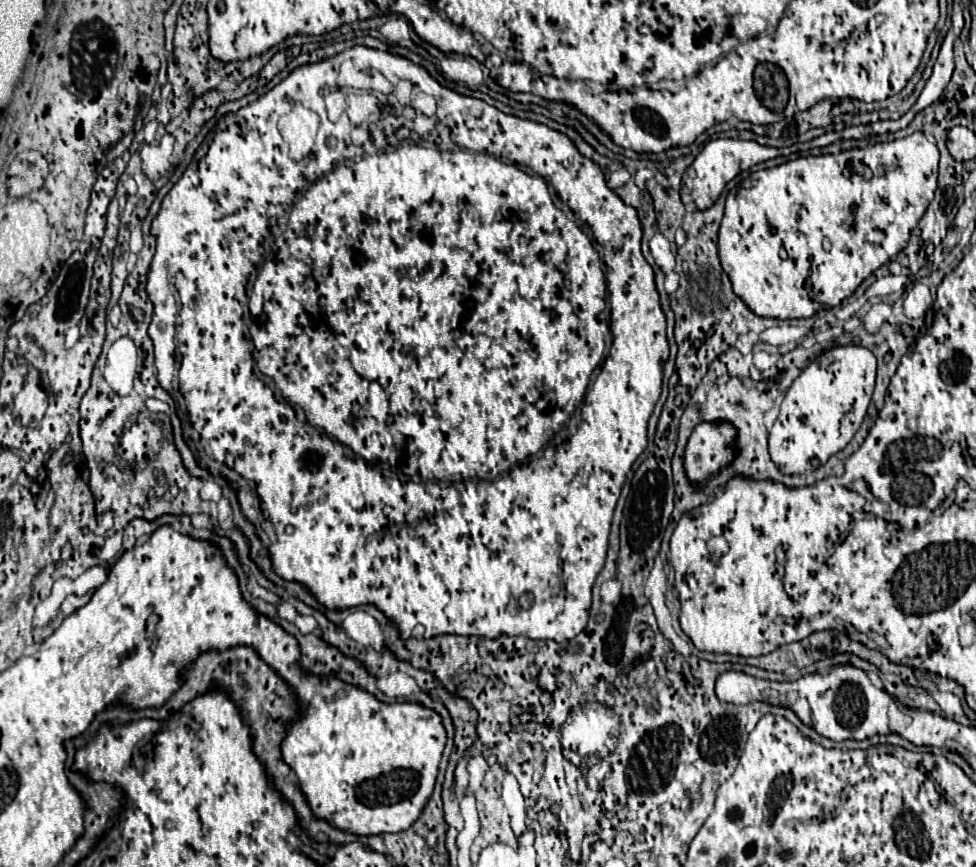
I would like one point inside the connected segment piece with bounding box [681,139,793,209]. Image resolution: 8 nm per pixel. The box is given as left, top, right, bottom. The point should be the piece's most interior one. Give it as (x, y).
(703, 181)

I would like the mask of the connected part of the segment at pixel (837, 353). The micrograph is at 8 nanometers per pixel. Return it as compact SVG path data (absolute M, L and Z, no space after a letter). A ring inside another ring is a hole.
M835 347L817 357L789 387L781 413L769 431L769 453L787 475L813 471L841 451L861 427L871 403L877 359L867 347Z

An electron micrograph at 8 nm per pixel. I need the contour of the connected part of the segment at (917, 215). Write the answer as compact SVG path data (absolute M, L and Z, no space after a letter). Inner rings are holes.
M915 131L913 135L907 135L903 139L895 139L895 141L887 141L887 143L875 143L875 145L865 147L865 149L849 149L849 151L839 151L839 153L833 153L833 155L819 155L819 157L815 157L815 155L799 157L799 159L787 161L783 165L751 173L751 187L741 187L739 185L739 187L729 191L727 203L725 203L725 215L723 215L723 221L721 221L721 227L718 231L717 247L719 247L721 267L733 283L733 291L747 303L747 307L753 313L757 313L761 317L775 317L775 319L811 317L813 313L817 313L823 307L839 305L843 299L853 295L853 291L863 283L863 279L867 279L875 269L889 263L899 251L905 249L905 245L909 241L909 235L911 235L911 229L917 227L919 219L923 217L929 203L933 201L933 193L937 189L937 171L939 171L939 149L937 149L937 145L931 143L925 137L923 131ZM865 171L869 171L873 175L865 179L863 177ZM859 209L861 209L861 219L855 219L855 211L859 213ZM769 225L777 229L777 235L769 233ZM781 245L789 253L787 259L779 257L779 247Z

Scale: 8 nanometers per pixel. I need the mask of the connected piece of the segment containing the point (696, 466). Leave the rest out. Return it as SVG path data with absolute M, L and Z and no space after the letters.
M701 423L695 427L687 449L685 449L685 471L693 483L703 483L707 477L713 477L723 465L727 465L733 459L733 445L735 439L735 429L727 423L723 425L713 425L713 423Z

